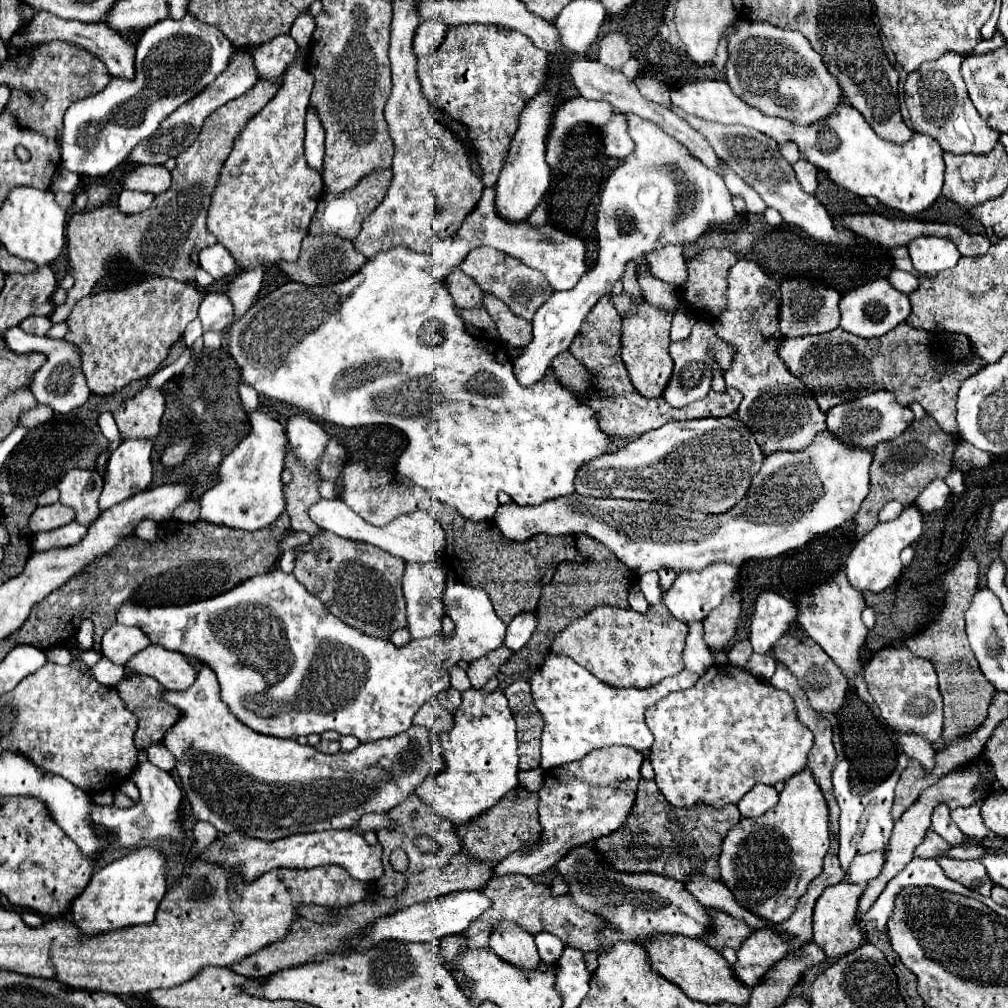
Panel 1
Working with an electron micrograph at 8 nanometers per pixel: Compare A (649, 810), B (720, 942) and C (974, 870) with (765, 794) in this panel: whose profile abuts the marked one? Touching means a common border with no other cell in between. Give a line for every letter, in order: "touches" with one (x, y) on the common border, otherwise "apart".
A: touches (739, 810)
B: apart
C: apart

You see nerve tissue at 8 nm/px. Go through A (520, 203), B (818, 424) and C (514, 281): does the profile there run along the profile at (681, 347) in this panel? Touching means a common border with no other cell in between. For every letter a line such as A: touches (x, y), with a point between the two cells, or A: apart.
A: apart
B: touches (724, 342)
C: apart

